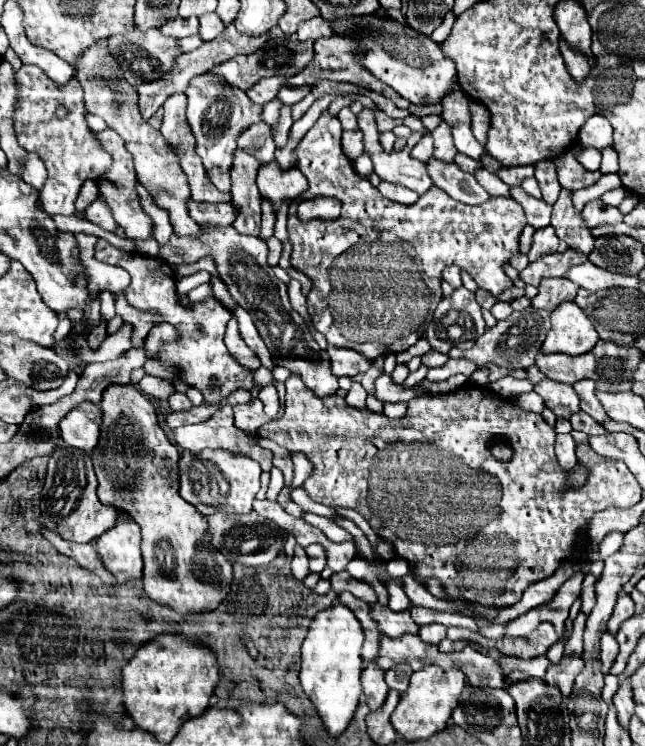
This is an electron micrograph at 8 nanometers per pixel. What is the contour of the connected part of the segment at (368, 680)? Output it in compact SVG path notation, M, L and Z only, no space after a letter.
M373 662L365 664L363 668L363 694L365 694L365 702L371 710L377 710L381 708L381 704L385 702L387 698L387 692L389 692L389 686L385 682L385 672L383 670L377 670L377 666L373 666Z

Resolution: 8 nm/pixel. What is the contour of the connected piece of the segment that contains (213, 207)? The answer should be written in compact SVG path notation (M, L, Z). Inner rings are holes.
M189 200L189 214L201 226L221 228L221 226L231 226L233 224L237 208L229 202L213 204L213 202L193 202L193 200Z

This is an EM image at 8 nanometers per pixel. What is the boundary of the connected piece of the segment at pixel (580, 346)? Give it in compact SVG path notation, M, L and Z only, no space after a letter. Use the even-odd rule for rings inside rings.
M563 302L551 312L551 330L541 346L541 354L585 354L599 336L593 322L575 302Z

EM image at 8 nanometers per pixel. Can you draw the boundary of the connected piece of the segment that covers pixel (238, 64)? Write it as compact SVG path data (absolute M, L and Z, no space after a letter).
M271 38L261 50L249 54L249 56L237 56L237 58L231 58L229 62L221 62L217 66L213 66L209 72L211 74L217 74L227 86L233 86L233 88L239 88L243 92L247 92L253 84L257 84L261 78L267 78L267 76L293 76L297 74L299 70L303 70L309 62L311 62L311 56L313 56L313 42L307 42L307 40L289 40L289 38Z

